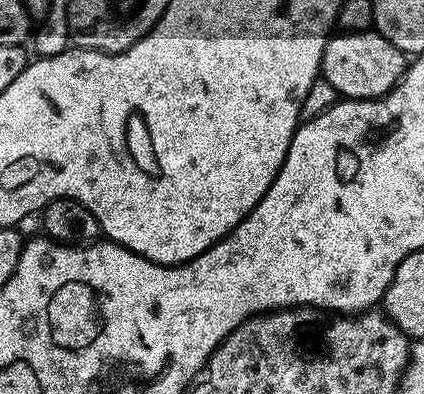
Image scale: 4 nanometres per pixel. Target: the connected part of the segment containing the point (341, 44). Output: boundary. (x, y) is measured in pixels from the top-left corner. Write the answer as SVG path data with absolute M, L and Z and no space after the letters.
M377 29L336 34L327 37L320 74L343 99L382 98L402 78L408 65L407 55Z

